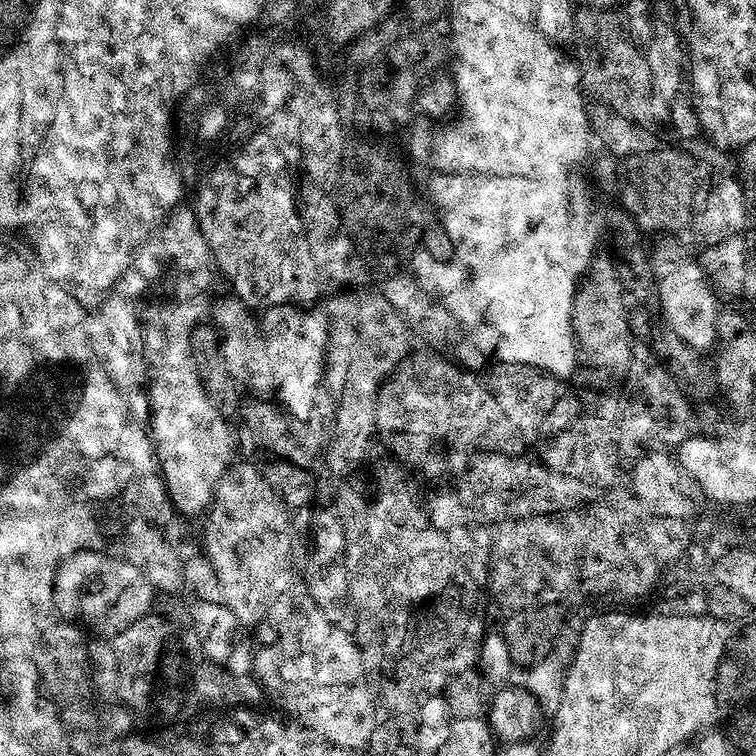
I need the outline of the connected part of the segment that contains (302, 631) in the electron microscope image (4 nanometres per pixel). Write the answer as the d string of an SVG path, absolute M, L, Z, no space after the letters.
M300 590L295 593L292 602L292 617L273 644L265 644L255 649L252 658L251 675L265 689L278 696L288 688L284 696L284 708L295 723L314 730L323 740L329 740L334 746L343 748L367 749L370 734L374 730L376 710L374 697L366 683L364 659L356 646L355 639L345 629L326 622L322 610L314 606L314 598Z

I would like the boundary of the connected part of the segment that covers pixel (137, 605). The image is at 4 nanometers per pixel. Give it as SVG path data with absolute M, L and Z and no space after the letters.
M107 551L76 552L66 558L56 571L52 587L52 602L65 621L75 622L96 634L115 634L126 626L149 615L154 604L154 589L128 562L119 555L107 556Z

